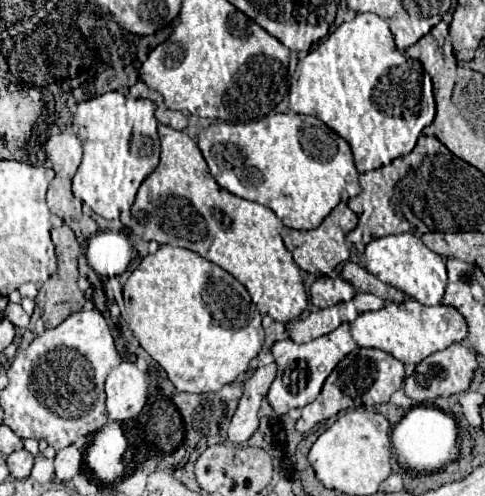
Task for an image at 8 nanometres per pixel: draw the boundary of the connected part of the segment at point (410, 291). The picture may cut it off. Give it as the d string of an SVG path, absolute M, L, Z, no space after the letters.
M393 234L371 240L365 246L365 268L385 284L391 284L407 296L419 300L425 306L435 306L443 300L447 286L445 262L439 254L431 252L415 234Z

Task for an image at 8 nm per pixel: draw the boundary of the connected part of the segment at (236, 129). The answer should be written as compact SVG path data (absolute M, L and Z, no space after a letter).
M285 112L249 122L219 121L199 132L199 148L219 186L271 208L295 230L317 228L339 202L361 192L347 140L315 116Z

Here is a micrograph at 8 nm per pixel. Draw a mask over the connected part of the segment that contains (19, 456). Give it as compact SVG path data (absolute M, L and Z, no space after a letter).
M25 448L9 454L9 456L7 456L7 466L9 466L9 470L11 470L11 476L13 476L15 480L25 480L25 478L29 478L31 468L33 468L33 460L35 460L35 456L31 456Z

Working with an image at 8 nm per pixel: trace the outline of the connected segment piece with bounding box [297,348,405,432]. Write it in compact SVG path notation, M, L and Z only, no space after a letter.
M355 348L351 354L347 354L335 370L327 376L321 394L307 404L301 410L301 418L297 420L297 430L299 432L309 432L317 422L323 422L341 410L355 410L359 406L379 406L383 402L389 402L391 394L403 386L405 380L405 368L403 362L393 358L391 354L375 348Z

